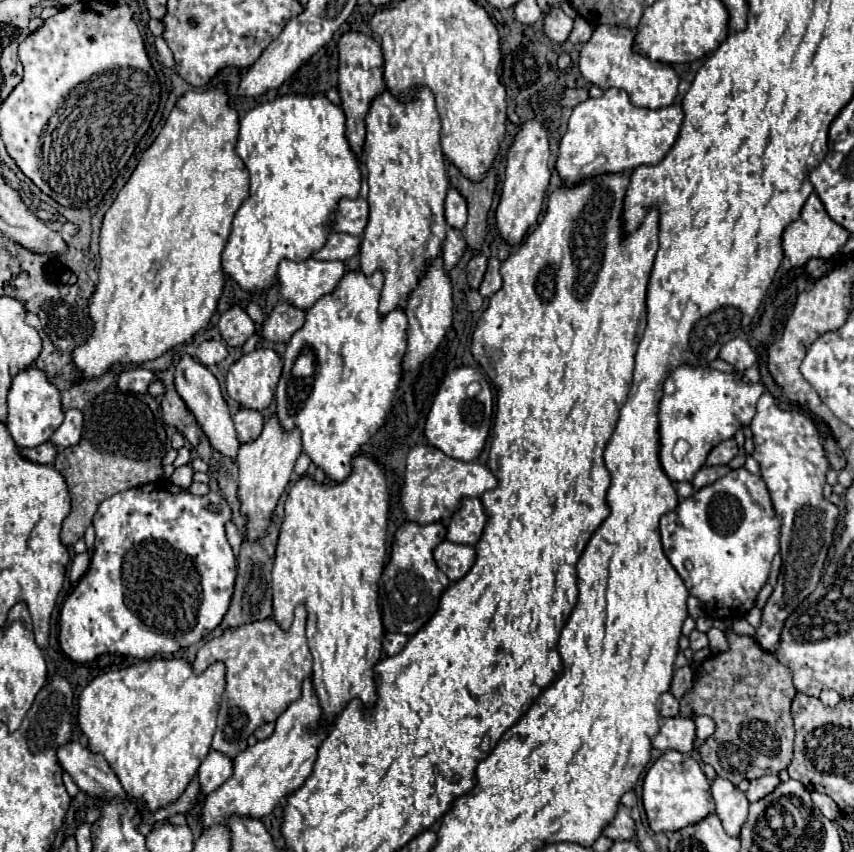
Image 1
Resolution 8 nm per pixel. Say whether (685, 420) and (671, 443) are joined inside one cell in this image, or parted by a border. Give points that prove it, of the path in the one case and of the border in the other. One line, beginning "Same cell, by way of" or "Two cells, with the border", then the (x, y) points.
Same cell, by way of (671, 439)

